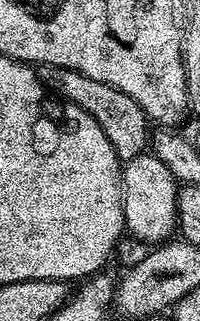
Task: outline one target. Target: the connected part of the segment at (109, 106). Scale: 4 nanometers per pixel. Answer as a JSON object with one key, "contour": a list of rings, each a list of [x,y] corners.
{"contour":[[[42,66],[39,76],[46,92],[56,93],[66,103],[79,105],[79,109],[93,114],[95,121],[99,121],[103,133],[107,133],[107,141],[111,141],[115,153],[122,161],[146,154],[147,144],[151,139],[151,127],[145,118],[143,108],[131,101],[127,93],[106,83],[91,81],[91,77],[83,77],[83,73],[78,71],[63,71],[59,67]]]}

